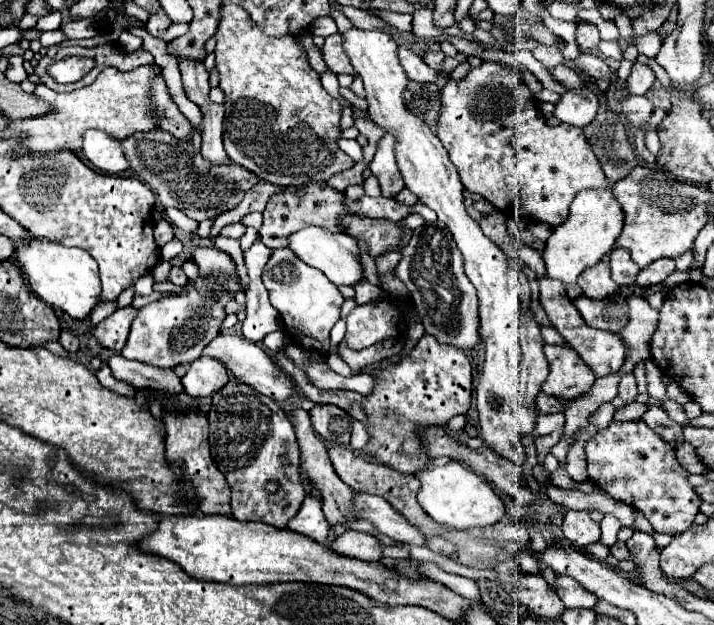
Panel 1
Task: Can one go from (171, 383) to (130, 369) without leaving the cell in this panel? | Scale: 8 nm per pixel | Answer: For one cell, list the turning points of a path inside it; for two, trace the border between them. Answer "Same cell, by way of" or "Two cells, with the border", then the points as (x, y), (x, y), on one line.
Same cell, by way of (150, 372)

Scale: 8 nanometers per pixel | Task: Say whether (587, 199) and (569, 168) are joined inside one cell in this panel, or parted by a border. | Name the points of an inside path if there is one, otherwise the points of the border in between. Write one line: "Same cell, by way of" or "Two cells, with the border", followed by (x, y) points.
Two cells, with the border (553, 227), (562, 224), (569, 216), (570, 204), (578, 195), (578, 192), (587, 189), (606, 189), (611, 187)

